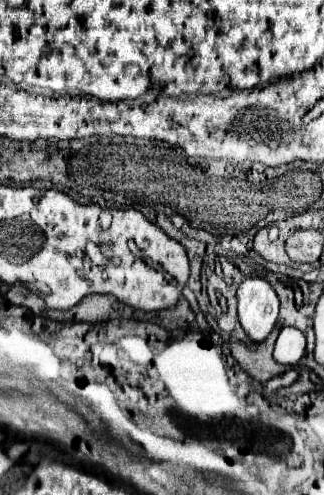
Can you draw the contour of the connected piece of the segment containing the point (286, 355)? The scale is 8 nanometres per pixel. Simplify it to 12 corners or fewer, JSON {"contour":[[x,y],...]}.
{"contour":[[283,327],[275,361],[295,365],[305,353],[305,333]]}

